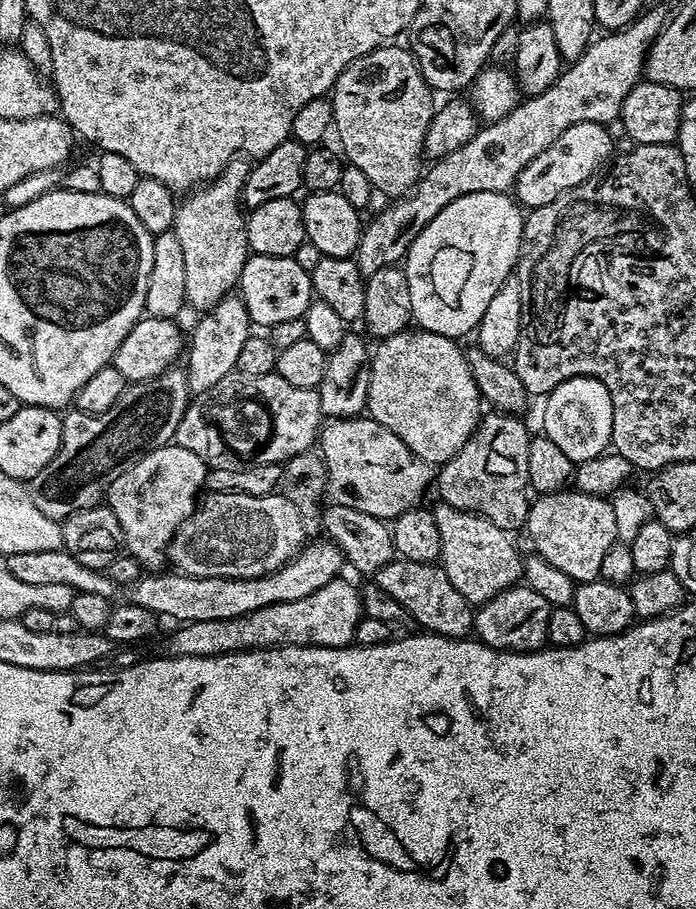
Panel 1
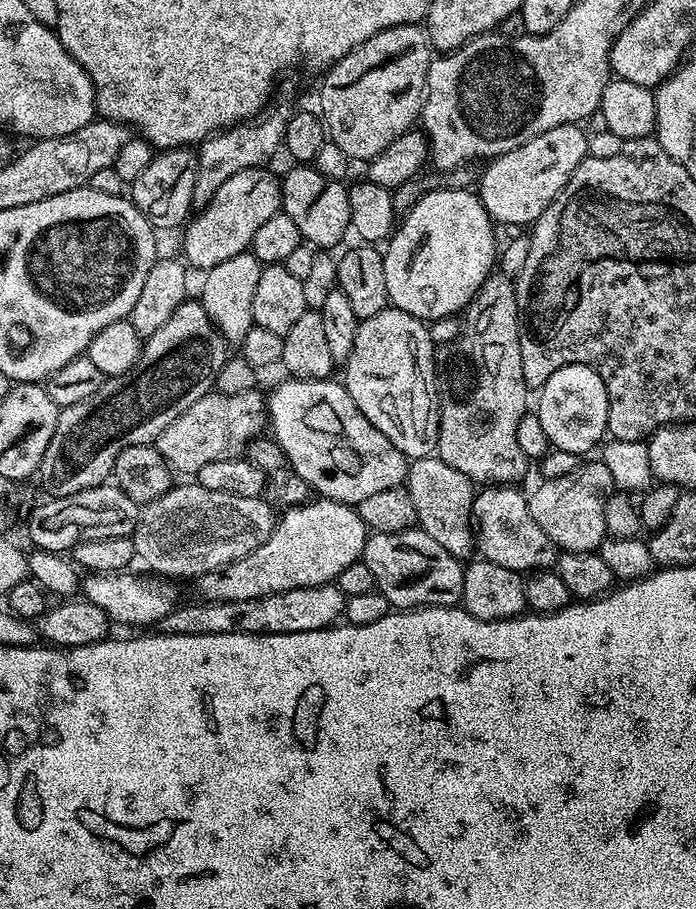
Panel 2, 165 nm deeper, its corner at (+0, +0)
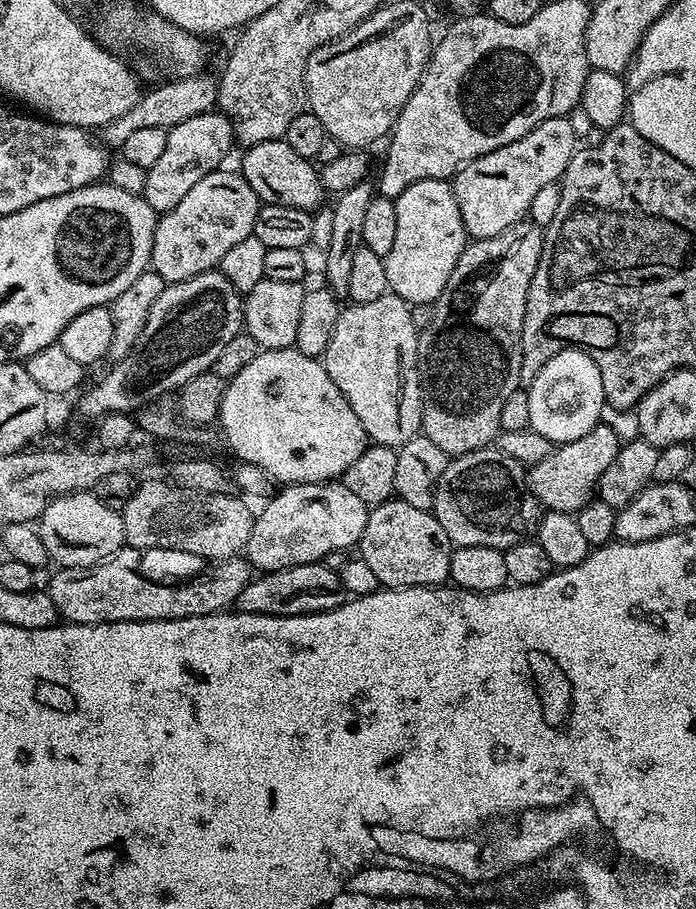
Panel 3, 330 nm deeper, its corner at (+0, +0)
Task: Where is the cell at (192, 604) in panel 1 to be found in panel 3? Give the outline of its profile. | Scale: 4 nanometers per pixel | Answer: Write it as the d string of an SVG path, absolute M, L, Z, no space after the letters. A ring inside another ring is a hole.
M343 482L290 484L279 490L261 512L255 513L252 522L246 559L253 569L265 573L299 564L318 564L331 551L359 545L370 508Z

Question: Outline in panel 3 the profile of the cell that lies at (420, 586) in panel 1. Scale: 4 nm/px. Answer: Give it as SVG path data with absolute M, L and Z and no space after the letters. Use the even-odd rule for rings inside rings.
M393 498L375 505L368 513L366 530L358 545L358 556L374 570L385 588L434 588L450 577L450 558L454 545L442 530L442 522L427 508Z

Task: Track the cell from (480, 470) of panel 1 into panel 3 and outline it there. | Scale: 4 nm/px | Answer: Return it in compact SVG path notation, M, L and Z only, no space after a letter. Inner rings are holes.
M521 222L511 224L502 234L494 234L494 238L485 240L472 240L465 247L464 252L458 258L458 266L454 266L454 274L450 274L450 282L442 290L439 298L441 305L448 304L448 309L441 311L436 319L430 322L430 326L419 329L416 337L416 368L420 372L420 387L422 389L422 411L420 423L423 435L438 446L450 458L455 458L473 452L479 448L489 447L500 435L500 419L502 418L502 406L506 403L506 398L514 394L521 387L520 367L522 366L522 322L526 318L526 294L530 294L530 282L534 278L534 270L538 270L538 262L542 258L544 249L544 234L542 228L531 222Z

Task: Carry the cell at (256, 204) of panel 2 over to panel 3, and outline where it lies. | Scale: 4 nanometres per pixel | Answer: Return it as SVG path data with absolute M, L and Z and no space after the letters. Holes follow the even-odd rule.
M217 170L206 174L180 199L174 210L156 221L152 243L151 271L158 273L165 285L177 284L194 274L213 271L238 242L252 235L260 199L250 190L250 182L239 171Z

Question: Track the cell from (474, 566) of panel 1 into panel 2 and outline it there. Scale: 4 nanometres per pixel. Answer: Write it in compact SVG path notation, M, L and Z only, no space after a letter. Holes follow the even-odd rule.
M439 455L424 456L420 460L412 460L408 465L406 487L414 502L416 524L423 528L434 542L439 542L450 554L458 558L471 557L476 548L474 521L472 518L472 497L474 482L462 474L462 470L454 470L454 466L446 466Z

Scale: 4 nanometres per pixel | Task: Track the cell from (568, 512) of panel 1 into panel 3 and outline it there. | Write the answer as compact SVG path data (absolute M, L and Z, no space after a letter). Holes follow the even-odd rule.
M597 422L590 434L574 438L574 442L557 444L542 462L527 469L528 486L533 495L547 511L579 512L580 508L593 499L596 484L602 478L606 466L614 462L622 443L622 437L604 422Z

